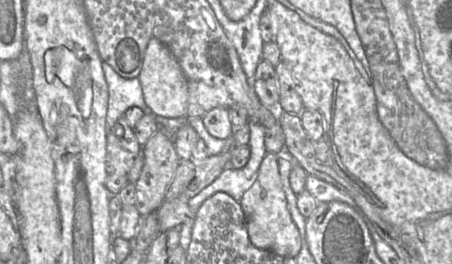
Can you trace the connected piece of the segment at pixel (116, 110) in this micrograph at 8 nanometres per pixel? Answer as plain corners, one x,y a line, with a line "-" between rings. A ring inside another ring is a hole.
104,61
102,63
102,69
109,91
106,115
107,134
117,119
131,107
139,107
147,114
152,113
144,101
142,87
138,77
124,78

